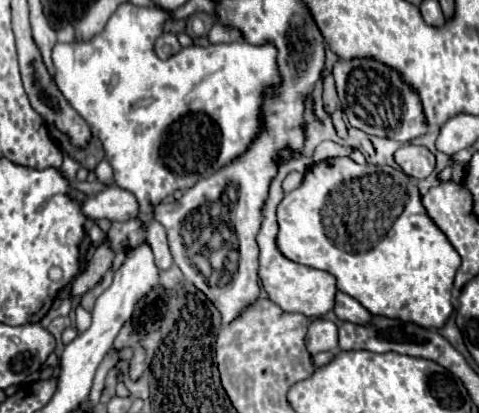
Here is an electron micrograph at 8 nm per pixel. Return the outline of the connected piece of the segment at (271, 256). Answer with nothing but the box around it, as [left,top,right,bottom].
[258,178,336,318]

